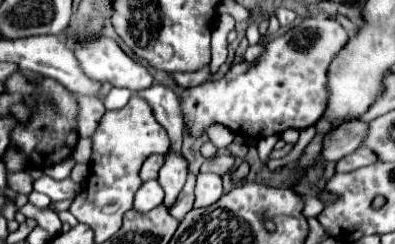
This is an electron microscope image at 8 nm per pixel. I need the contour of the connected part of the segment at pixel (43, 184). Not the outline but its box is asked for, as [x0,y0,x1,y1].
[34,175,80,201]

